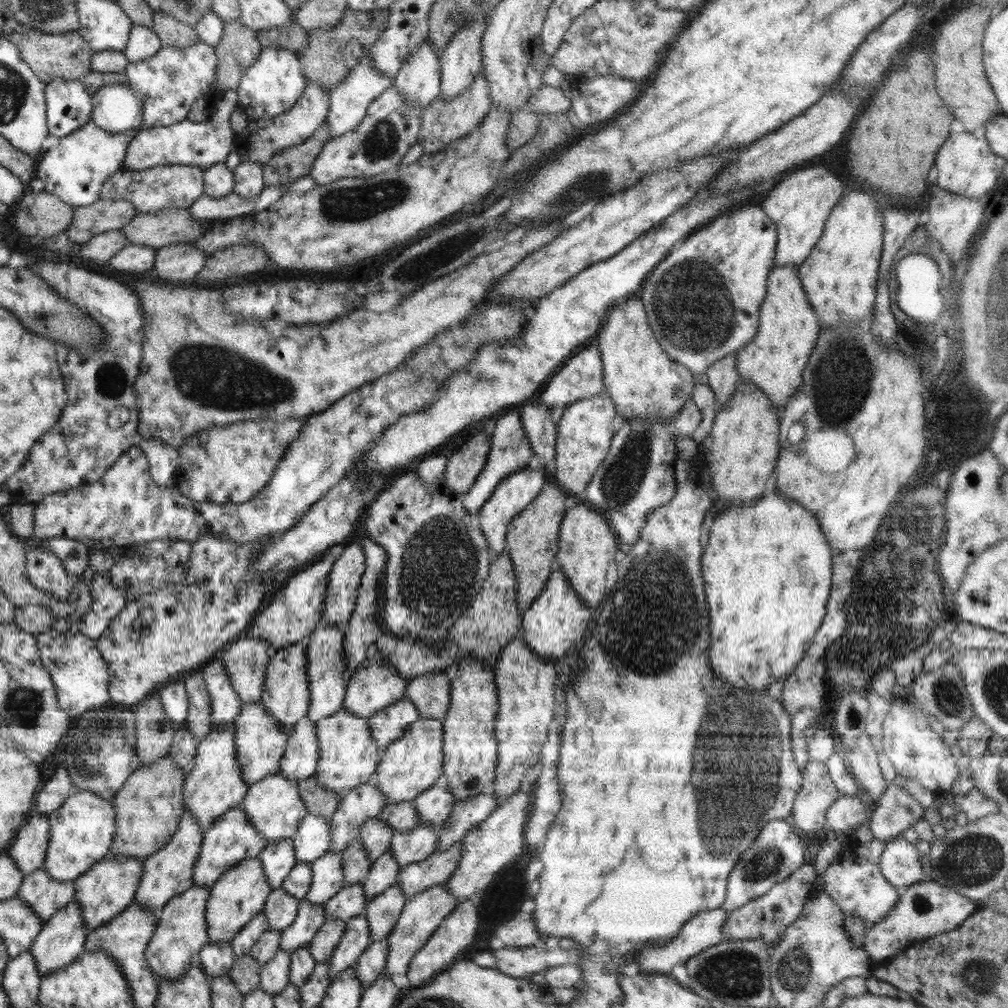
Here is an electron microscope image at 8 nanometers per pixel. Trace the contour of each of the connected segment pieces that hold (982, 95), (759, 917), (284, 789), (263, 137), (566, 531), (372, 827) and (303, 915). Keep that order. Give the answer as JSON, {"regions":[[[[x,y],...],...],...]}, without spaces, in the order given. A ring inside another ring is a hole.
{"regions":[[[[973,3],[944,22],[940,36],[932,44],[930,57],[935,66],[938,96],[944,100],[953,118],[961,120],[965,132],[981,132],[985,124],[999,112],[997,96],[989,83],[983,65],[983,38],[990,10],[981,3]],[[946,90],[946,92],[944,92]]],[[[804,864],[790,873],[790,876],[782,882],[774,884],[766,894],[747,902],[736,910],[729,911],[729,917],[722,927],[724,940],[756,940],[760,938],[773,947],[786,933],[786,929],[798,918],[798,915],[802,914],[806,898],[811,894],[812,884],[815,880],[814,865]]],[[[278,772],[250,785],[250,790],[240,805],[254,828],[268,841],[293,837],[300,821],[308,814],[306,805],[298,793],[298,780],[285,778]]],[[[307,80],[302,96],[292,108],[277,117],[267,119],[266,122],[250,119],[247,126],[250,136],[246,138],[246,142],[250,144],[247,150],[249,155],[239,155],[240,161],[254,161],[260,165],[266,165],[267,161],[270,161],[282,149],[302,144],[307,138],[310,138],[312,133],[318,130],[327,119],[330,106],[329,92],[330,90],[326,90],[325,86]]],[[[579,500],[576,506],[563,514],[559,528],[559,545],[555,556],[555,564],[565,574],[570,586],[592,611],[591,618],[595,617],[595,609],[605,597],[606,569],[614,560],[619,550],[619,542],[615,532],[607,520],[593,507]]],[[[369,818],[360,831],[359,839],[372,862],[389,850],[394,832],[381,818]]],[[[305,898],[301,899],[294,922],[281,931],[282,939],[279,942],[279,949],[296,952],[314,939],[318,929],[326,921],[323,904],[314,904]]]]}

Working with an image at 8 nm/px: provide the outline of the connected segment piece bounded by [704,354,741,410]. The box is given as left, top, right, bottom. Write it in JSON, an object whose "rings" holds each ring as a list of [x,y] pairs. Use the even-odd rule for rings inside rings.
{"rings":[[[731,354],[715,362],[706,371],[704,380],[714,392],[718,410],[724,406],[726,400],[730,400],[730,397],[735,394],[738,383],[741,381],[735,362],[736,355]]]}

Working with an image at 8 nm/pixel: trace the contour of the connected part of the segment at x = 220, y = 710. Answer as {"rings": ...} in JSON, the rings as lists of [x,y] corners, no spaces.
{"rings":[[[218,656],[201,670],[204,675],[204,685],[210,695],[212,707],[212,731],[226,723],[232,723],[242,711],[243,704],[238,693],[234,691],[222,658]]]}

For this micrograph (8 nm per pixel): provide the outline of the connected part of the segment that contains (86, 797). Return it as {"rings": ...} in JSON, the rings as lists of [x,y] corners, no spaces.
{"rings":[[[74,790],[58,810],[50,813],[49,841],[43,869],[58,882],[73,881],[82,876],[92,865],[109,856],[110,847],[116,832],[115,808],[113,800],[106,801],[89,790]]]}

